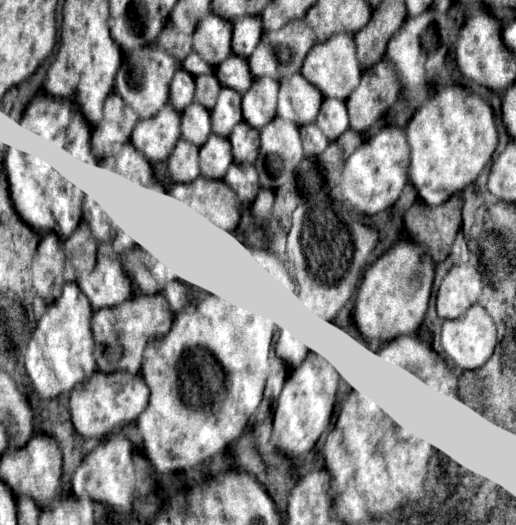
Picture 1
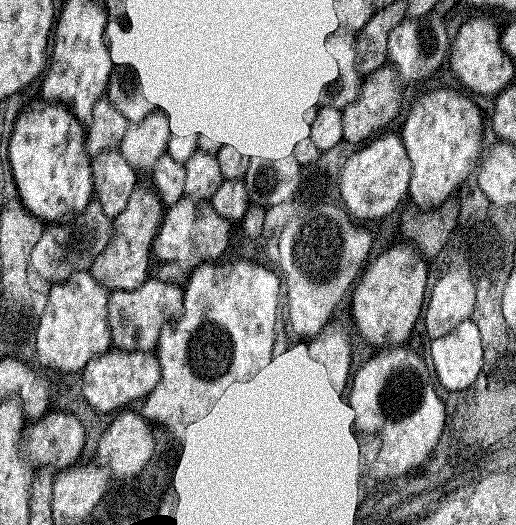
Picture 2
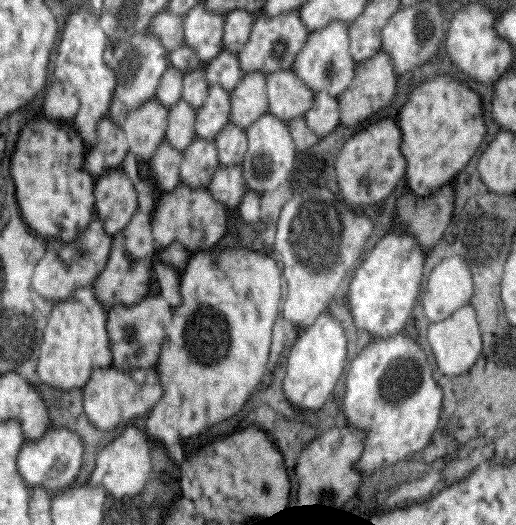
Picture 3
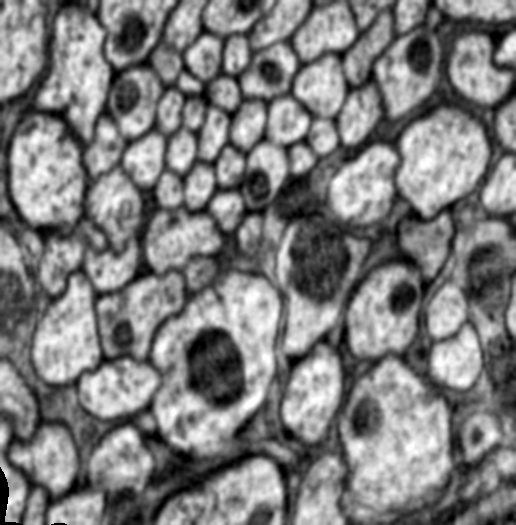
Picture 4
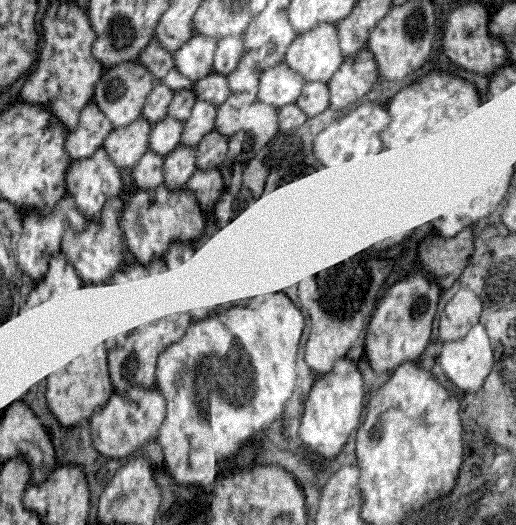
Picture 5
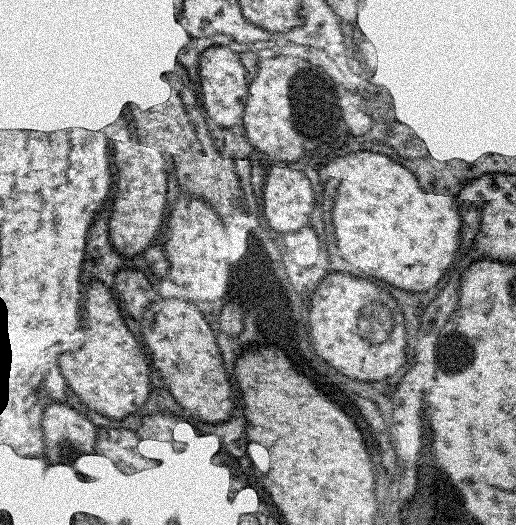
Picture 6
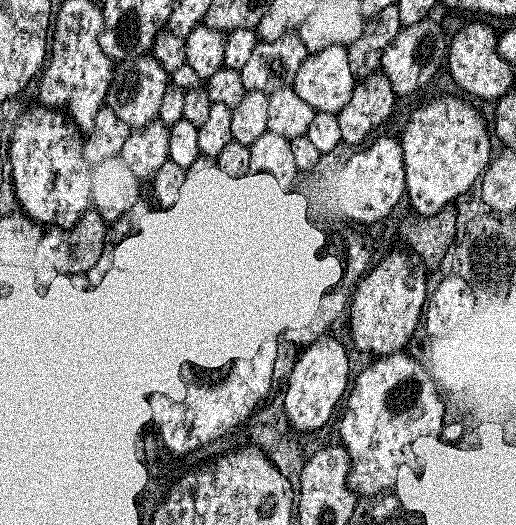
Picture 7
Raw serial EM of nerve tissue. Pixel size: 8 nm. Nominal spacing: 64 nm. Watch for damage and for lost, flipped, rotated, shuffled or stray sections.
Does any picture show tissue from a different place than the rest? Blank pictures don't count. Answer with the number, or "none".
6

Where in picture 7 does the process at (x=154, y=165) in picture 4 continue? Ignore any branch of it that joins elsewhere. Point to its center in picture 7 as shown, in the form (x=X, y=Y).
(x=144, y=151)

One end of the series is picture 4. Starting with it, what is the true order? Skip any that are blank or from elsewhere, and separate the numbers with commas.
4, 5, 1, 7, 3, 2

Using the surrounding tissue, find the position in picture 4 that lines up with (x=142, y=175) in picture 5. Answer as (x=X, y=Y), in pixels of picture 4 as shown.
(x=162, y=194)

